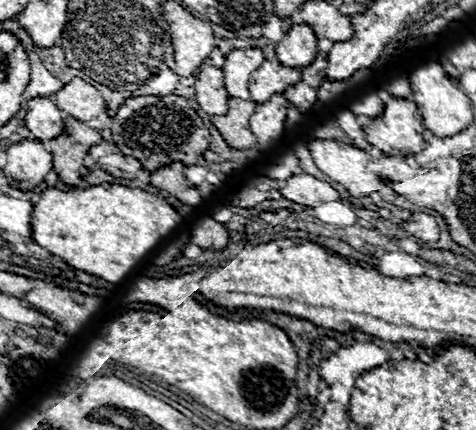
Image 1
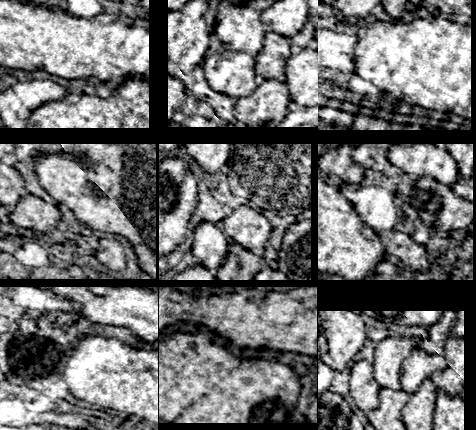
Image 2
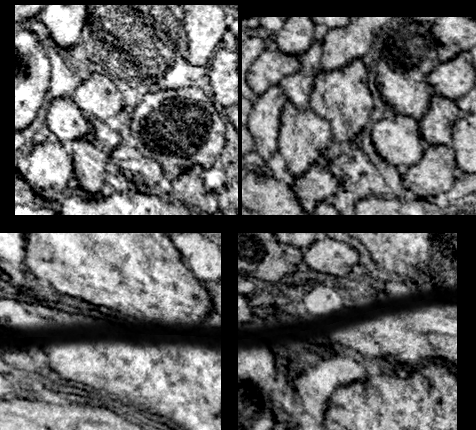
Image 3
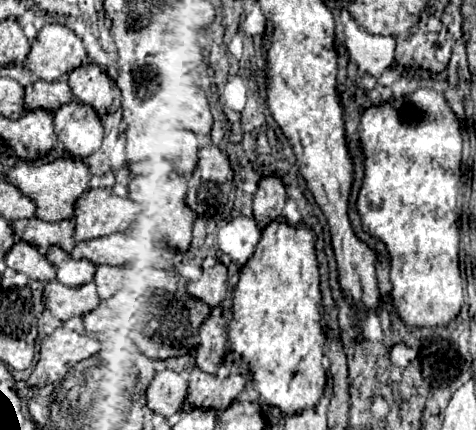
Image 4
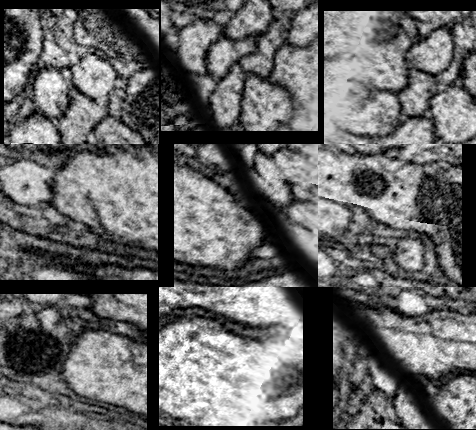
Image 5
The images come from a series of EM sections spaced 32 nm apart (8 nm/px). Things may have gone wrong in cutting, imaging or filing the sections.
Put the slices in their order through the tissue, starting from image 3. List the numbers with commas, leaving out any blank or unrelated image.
3, 1, 2, 5, 4

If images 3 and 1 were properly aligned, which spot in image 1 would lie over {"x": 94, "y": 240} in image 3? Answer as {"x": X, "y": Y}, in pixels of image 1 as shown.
{"x": 106, "y": 216}

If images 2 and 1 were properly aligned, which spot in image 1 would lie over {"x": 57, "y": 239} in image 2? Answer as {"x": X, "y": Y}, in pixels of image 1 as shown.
{"x": 366, "y": 205}

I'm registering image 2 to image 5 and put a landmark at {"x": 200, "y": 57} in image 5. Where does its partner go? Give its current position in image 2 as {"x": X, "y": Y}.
{"x": 393, "y": 371}

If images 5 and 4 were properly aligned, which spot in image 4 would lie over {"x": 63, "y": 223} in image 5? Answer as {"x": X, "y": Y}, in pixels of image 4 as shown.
{"x": 328, "y": 382}

